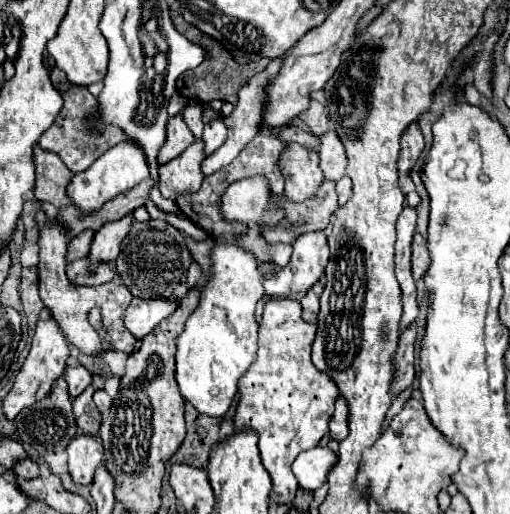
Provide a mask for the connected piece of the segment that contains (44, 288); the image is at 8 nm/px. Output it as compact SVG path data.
M39 210L35 214L35 222L39 226L39 240L37 240L37 244L39 244L39 264L37 264L37 270L39 270L39 296L41 296L43 304L51 310L51 316L59 324L59 328L63 330L65 338L87 356L103 354L101 336L97 334L95 328L91 328L91 324L87 320L87 312L91 308L99 306L103 310L105 330L109 330L109 336L111 336L111 348L117 350L117 352L127 352L127 354L135 352L137 338L131 332L127 332L127 328L123 326L123 312L125 312L125 308L129 306L129 302L133 298L131 292L121 282L115 282L115 280L99 284L99 286L73 288L73 284L69 284L69 280L65 276L65 266L67 266L65 252L67 252L67 242L69 242L67 228L61 222L49 218L45 214L45 210Z

